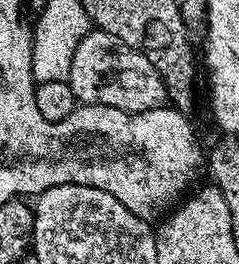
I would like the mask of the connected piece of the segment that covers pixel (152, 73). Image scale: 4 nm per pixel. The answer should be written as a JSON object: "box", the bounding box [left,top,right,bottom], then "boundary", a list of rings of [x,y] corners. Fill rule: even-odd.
{"box":[67,30,167,112],"boundary":[[[90,30],[79,42],[71,58],[71,70],[67,79],[71,90],[77,95],[82,105],[102,104],[103,106],[115,106],[124,112],[146,112],[152,108],[162,107],[167,100],[163,78],[159,70],[155,70],[153,63],[145,57],[145,53],[127,46],[111,33],[100,30]]]}

